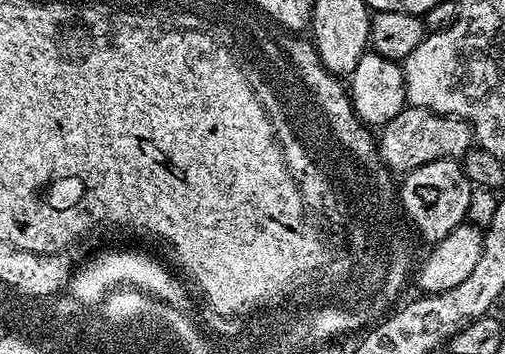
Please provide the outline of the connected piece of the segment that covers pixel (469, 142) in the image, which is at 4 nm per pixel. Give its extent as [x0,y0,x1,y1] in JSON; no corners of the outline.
[379,106,474,174]

